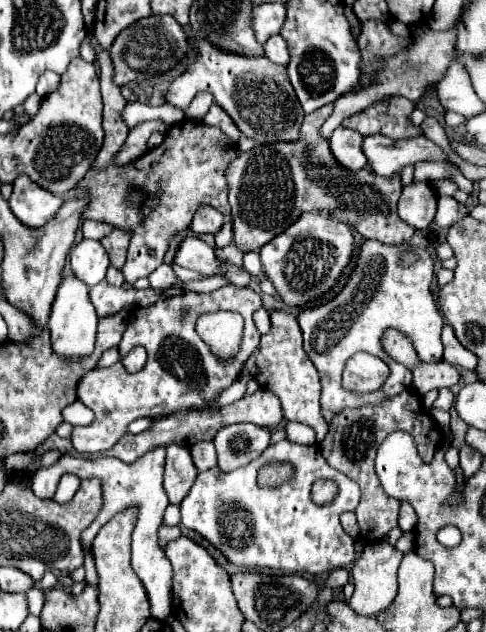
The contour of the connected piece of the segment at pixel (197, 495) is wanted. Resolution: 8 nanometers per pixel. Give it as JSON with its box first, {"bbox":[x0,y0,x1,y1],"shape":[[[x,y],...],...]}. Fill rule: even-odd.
{"bbox":[180,439,358,575],"shape":[[[284,439],[236,471],[222,473],[214,467],[198,473],[192,489],[180,503],[180,513],[184,527],[198,531],[238,567],[270,567],[320,575],[348,567],[356,559],[354,539],[342,529],[340,515],[356,509],[358,501],[358,485],[332,469],[326,459],[322,461],[318,445],[296,445]],[[270,461],[290,461],[296,469],[294,479],[278,489],[260,489],[256,485],[256,471]],[[322,477],[336,481],[340,491],[336,501],[320,507],[312,503],[310,487]]]}

